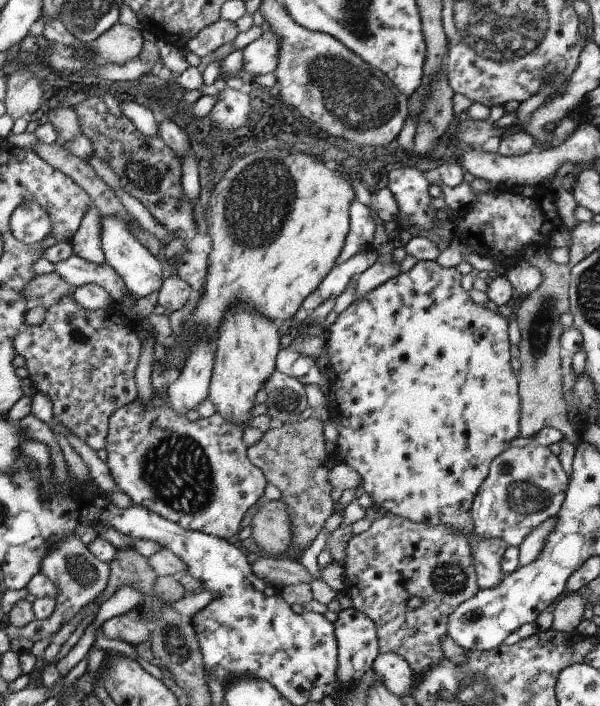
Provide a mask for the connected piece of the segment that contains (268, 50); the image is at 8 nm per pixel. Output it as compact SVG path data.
M271 29L243 48L242 75L247 79L274 72L278 66L280 38Z

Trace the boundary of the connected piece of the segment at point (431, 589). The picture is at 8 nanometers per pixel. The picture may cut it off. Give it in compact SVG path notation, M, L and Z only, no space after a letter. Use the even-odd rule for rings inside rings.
M392 513L375 520L368 530L350 539L343 567L344 590L352 598L352 607L361 610L376 625L379 652L399 654L416 675L423 675L444 659L441 638L447 634L450 614L480 589L466 536L446 525L415 523ZM410 598L421 598L422 606L409 608Z

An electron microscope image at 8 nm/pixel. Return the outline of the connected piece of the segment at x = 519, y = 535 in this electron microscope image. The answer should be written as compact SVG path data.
M538 444L524 447L510 446L492 461L488 476L480 485L471 506L473 535L477 537L505 538L519 546L527 535L546 519L556 517L565 499L569 485L569 474L561 465L559 457L548 447Z

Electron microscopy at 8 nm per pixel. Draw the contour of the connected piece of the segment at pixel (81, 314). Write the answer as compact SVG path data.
M73 294L62 297L46 313L42 324L25 331L15 338L17 354L26 359L28 378L48 396L53 404L53 422L68 429L74 436L83 440L95 451L106 448L109 420L112 414L123 406L136 402L139 398L139 383L136 369L139 368L145 340L140 340L138 320L115 302L109 309L89 311L76 302Z

